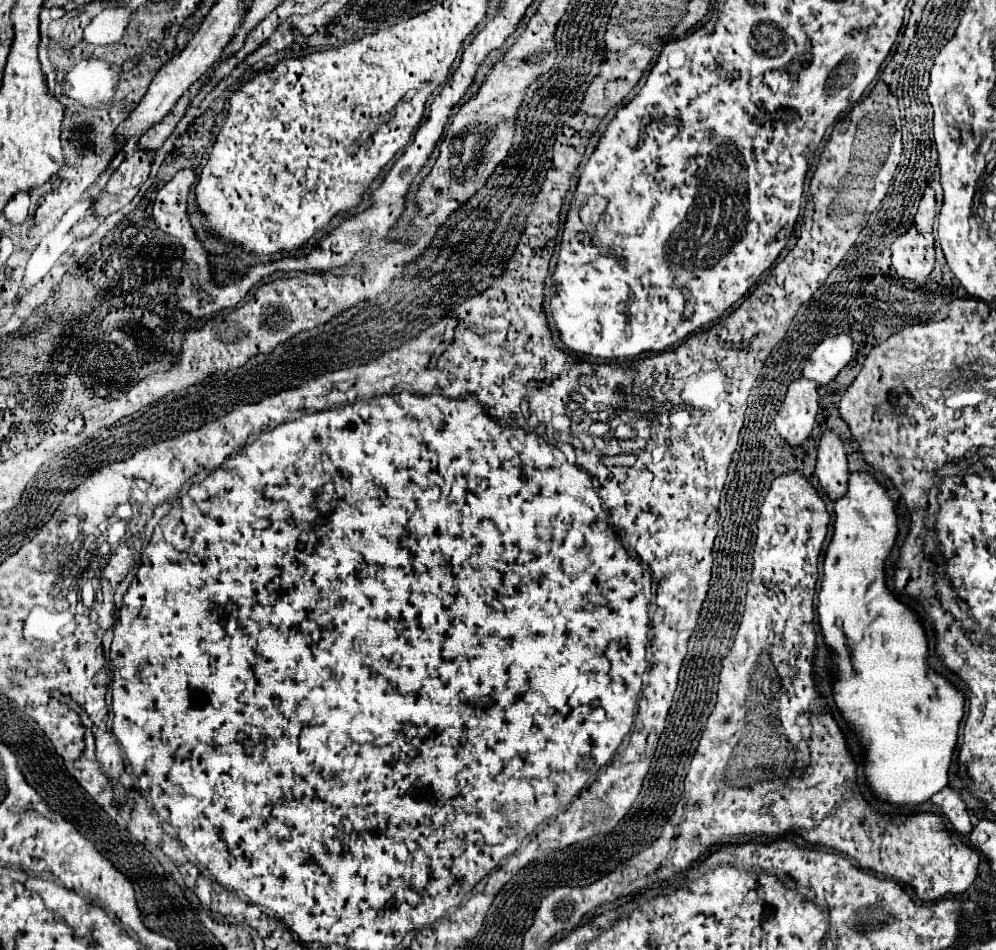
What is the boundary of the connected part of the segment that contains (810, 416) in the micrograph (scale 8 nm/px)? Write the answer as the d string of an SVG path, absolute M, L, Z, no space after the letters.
M798 379L788 387L782 409L776 415L776 431L790 445L800 447L812 433L818 411L816 383Z

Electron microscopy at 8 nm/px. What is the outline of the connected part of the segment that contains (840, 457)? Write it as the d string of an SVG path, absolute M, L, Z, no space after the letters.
M826 431L820 441L816 475L818 475L820 487L824 489L830 501L844 497L844 491L848 491L850 471L848 471L848 461L846 461L846 449L840 437L832 431Z

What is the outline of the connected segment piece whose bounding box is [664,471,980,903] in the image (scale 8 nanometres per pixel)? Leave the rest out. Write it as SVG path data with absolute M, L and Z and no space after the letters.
M798 471L788 473L788 475L780 475L778 479L774 479L764 503L762 503L762 511L760 511L760 519L758 519L758 535L756 535L756 545L754 545L754 567L752 567L752 579L748 583L748 595L746 595L746 609L744 609L744 617L734 641L732 651L724 657L722 661L722 671L720 671L720 683L718 683L718 697L716 697L716 705L706 721L704 733L700 737L698 749L692 757L688 775L684 779L684 795L678 801L674 815L670 819L670 823L666 825L664 833L666 835L684 835L686 839L686 849L690 853L696 853L690 857L690 861L700 861L704 855L710 853L712 847L722 847L722 845L730 845L736 843L734 839L738 837L782 837L788 833L794 833L798 837L802 837L806 843L810 845L820 845L820 847L830 847L838 853L844 853L848 857L852 857L862 869L868 871L876 871L876 875L880 877L890 877L896 881L902 881L906 885L910 885L918 899L922 903L932 903L932 901L940 901L940 899L950 899L950 897L958 897L962 893L968 891L968 887L974 883L976 873L978 873L978 863L980 857L976 851L972 851L972 847L968 847L966 843L962 843L962 839L958 835L950 835L948 829L944 827L942 817L938 815L930 815L930 813L916 813L916 815L906 815L906 817L880 817L880 813L872 811L868 807L868 803L862 799L862 795L858 791L852 791L852 779L854 779L854 759L846 749L846 739L840 731L840 727L836 725L836 721L832 719L832 713L828 709L820 709L820 695L814 687L814 677L812 677L812 655L816 649L816 635L814 635L814 627L812 627L812 619L814 619L814 595L816 587L816 579L818 579L818 555L822 551L822 543L828 531L828 523L830 523L830 515L826 511L826 505L822 501L822 497L818 495L818 491L806 481L806 477Z

